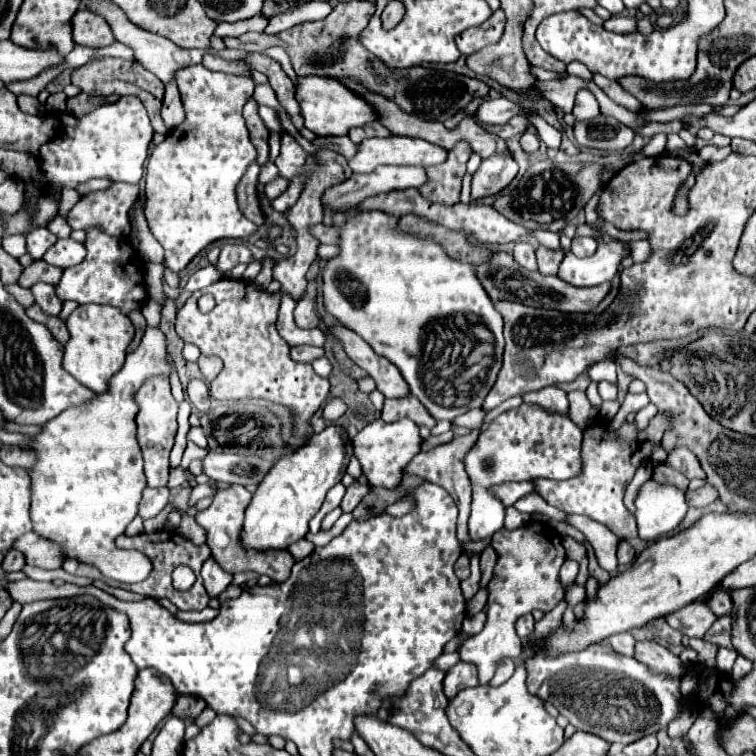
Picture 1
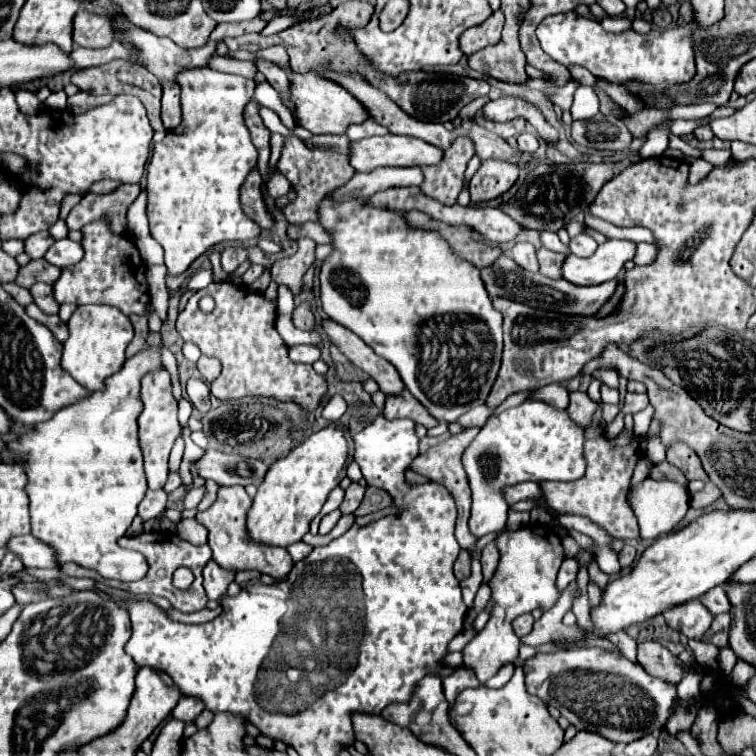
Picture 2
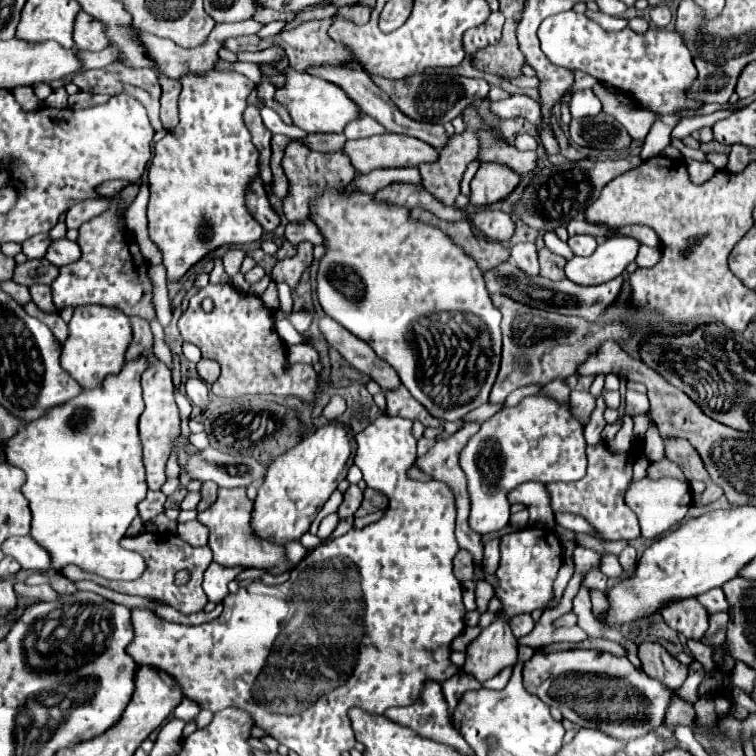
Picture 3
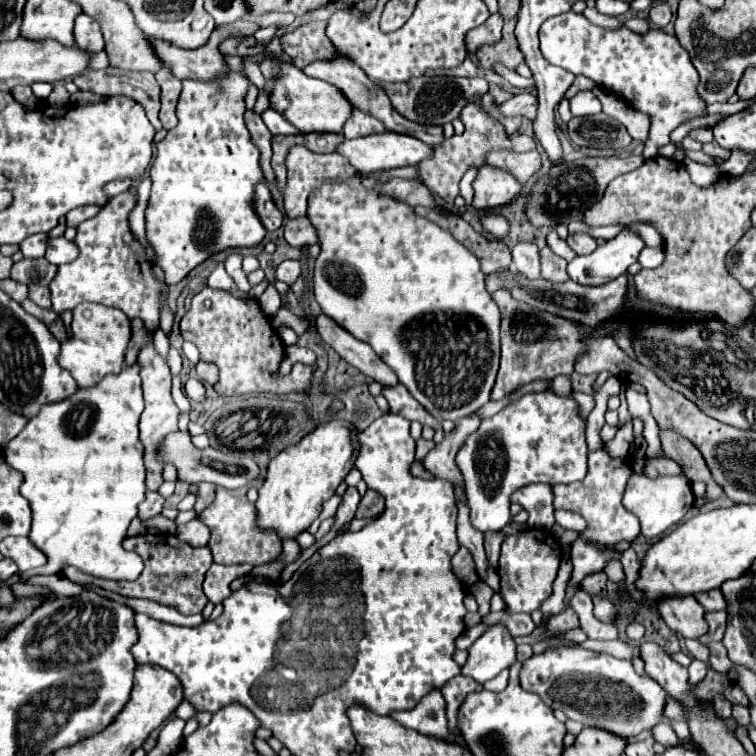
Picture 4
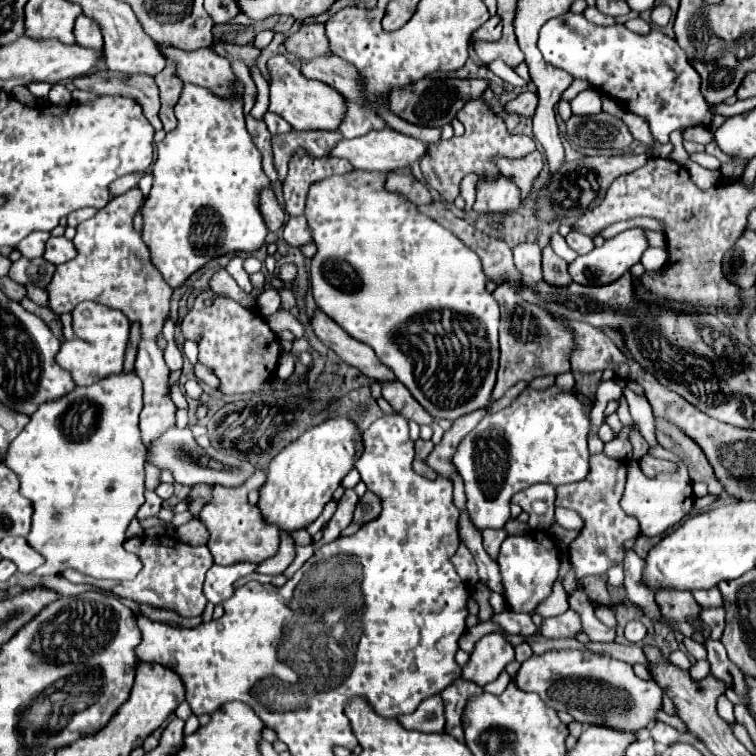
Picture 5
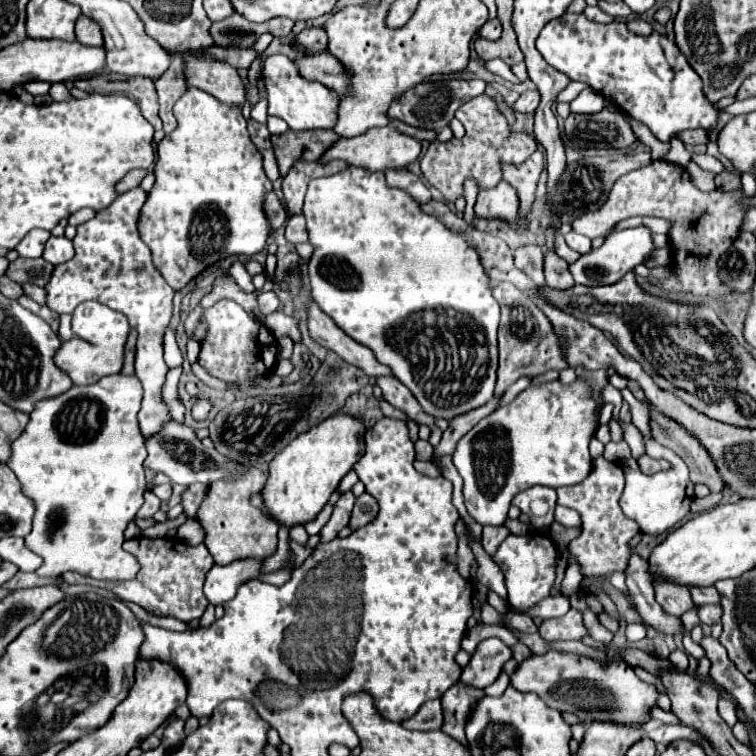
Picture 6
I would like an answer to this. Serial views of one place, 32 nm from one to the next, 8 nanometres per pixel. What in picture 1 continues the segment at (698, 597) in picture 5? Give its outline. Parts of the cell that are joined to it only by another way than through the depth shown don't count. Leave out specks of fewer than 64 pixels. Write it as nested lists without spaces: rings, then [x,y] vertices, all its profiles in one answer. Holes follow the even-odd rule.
[[[714,590],[706,604],[712,608],[712,612],[716,612],[716,616],[732,614],[732,608],[734,608],[734,606],[732,606],[732,598],[730,598],[730,594],[724,592],[724,590]]]

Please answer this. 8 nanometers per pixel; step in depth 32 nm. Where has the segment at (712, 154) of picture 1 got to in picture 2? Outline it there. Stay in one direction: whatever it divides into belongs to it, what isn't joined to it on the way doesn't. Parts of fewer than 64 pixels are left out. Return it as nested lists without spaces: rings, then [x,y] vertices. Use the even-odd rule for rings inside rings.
[[[706,148],[702,150],[702,158],[710,164],[724,164],[724,160],[730,158],[730,150],[716,150],[716,148]]]

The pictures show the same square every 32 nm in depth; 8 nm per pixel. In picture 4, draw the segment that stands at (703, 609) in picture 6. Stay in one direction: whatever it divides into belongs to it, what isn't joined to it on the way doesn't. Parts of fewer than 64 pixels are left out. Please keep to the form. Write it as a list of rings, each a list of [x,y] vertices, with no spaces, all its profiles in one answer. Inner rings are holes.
[[[706,612],[706,620],[708,620],[708,636],[714,640],[722,640],[724,638],[724,630],[726,630],[726,612]]]

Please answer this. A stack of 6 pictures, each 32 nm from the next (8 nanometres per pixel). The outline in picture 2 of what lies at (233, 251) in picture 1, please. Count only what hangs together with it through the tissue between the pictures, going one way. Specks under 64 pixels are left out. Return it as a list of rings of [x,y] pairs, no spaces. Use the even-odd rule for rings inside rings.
[[[228,246],[224,248],[222,256],[220,256],[220,262],[222,262],[222,270],[226,274],[234,272],[238,264],[242,264],[244,260],[248,258],[248,250],[244,246]]]

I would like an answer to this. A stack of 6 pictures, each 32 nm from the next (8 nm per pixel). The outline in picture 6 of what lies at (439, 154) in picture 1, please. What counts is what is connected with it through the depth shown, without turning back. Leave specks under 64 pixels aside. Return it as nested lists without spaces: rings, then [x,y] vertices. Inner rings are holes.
[[[392,126],[384,128],[370,128],[366,134],[356,138],[340,138],[324,156],[322,160],[346,160],[352,166],[366,168],[366,170],[388,170],[388,168],[406,168],[410,162],[414,162],[422,154],[422,144],[416,138],[410,138],[402,132],[398,132]]]

